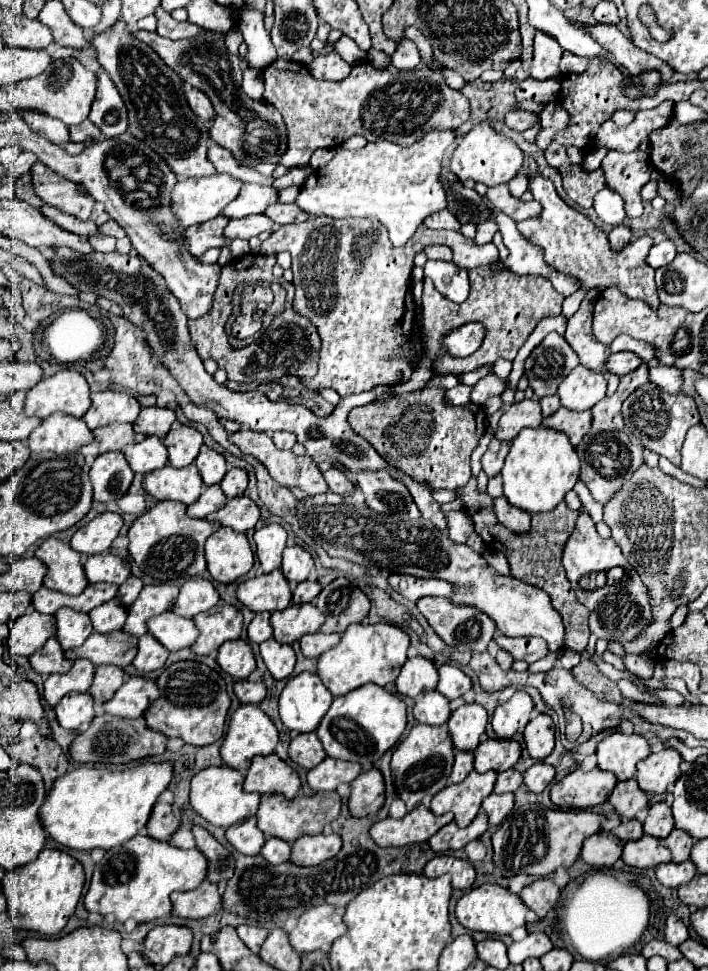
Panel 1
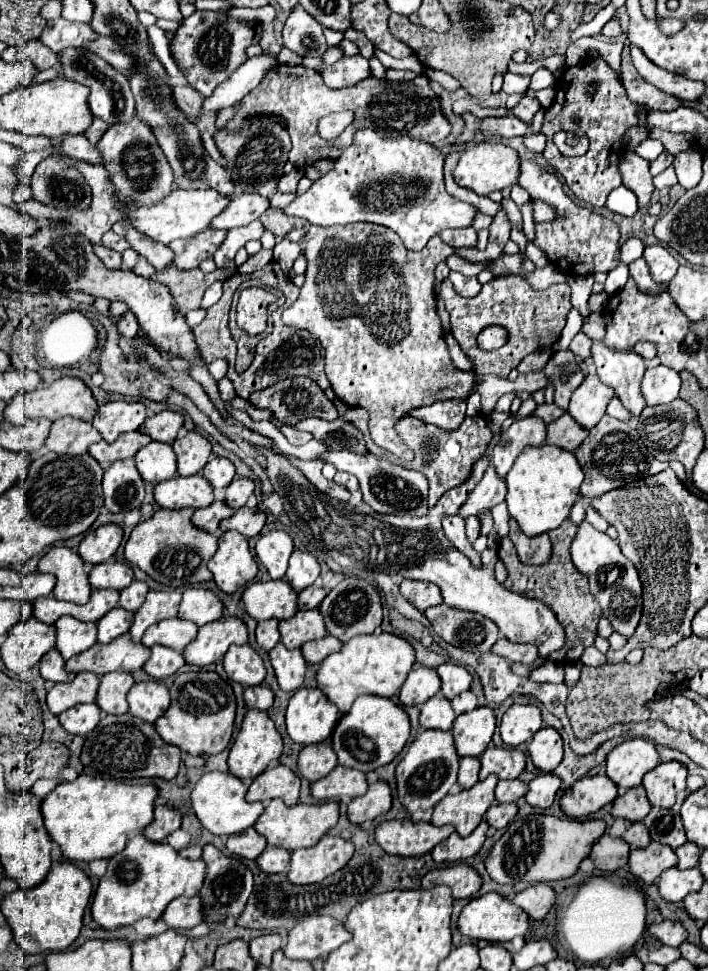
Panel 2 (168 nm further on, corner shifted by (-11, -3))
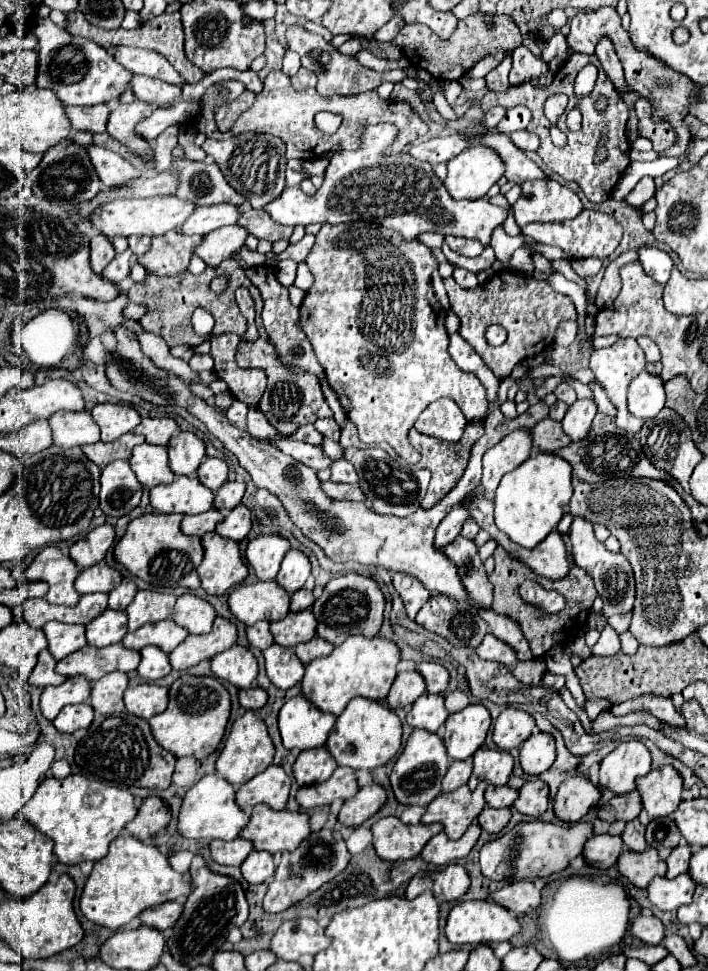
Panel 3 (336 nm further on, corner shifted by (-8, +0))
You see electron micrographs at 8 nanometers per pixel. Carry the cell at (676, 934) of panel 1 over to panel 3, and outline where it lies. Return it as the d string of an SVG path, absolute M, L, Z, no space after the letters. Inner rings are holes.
M636 917L632 921L632 933L648 945L658 945L664 941L664 925L658 917Z

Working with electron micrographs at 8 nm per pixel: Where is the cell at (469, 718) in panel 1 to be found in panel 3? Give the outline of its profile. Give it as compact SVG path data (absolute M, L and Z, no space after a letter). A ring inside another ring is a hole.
M476 703L452 713L444 725L444 743L450 759L470 759L482 747L490 729L490 711Z

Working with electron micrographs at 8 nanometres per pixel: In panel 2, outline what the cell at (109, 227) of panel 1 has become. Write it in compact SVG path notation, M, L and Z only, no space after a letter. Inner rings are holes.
M107 232L107 234L103 234L103 240L101 240L101 244L105 246L105 248L109 248L109 250L115 250L115 252L123 252L123 250L127 250L129 248L129 244L127 244L127 240L123 238L123 236L117 236L115 232Z

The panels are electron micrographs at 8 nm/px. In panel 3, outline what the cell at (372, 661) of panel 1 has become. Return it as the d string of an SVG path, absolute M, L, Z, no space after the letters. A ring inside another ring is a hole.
M350 635L330 655L312 659L306 665L306 675L302 679L302 695L312 701L320 711L328 711L334 715L340 715L348 701L354 697L384 701L396 679L398 663L400 649L394 641L384 637L368 639L362 635Z

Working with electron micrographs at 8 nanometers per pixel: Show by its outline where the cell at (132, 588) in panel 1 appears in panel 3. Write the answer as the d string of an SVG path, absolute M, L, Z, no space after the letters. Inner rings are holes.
M126 579L126 581L122 581L122 583L108 595L108 607L110 607L110 609L124 611L124 609L132 603L132 599L134 599L136 593L138 593L136 583L134 583L132 579Z

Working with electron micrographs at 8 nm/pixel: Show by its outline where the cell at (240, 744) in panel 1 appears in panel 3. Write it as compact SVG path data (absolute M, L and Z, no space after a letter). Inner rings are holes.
M244 711L242 717L238 717L232 725L232 731L224 743L224 749L220 751L218 755L218 761L216 761L216 771L230 783L246 783L250 781L254 775L266 771L266 767L272 765L272 759L274 759L274 745L272 745L272 739L268 735L268 729L266 729L266 723L262 721L262 717L256 713L256 711Z

